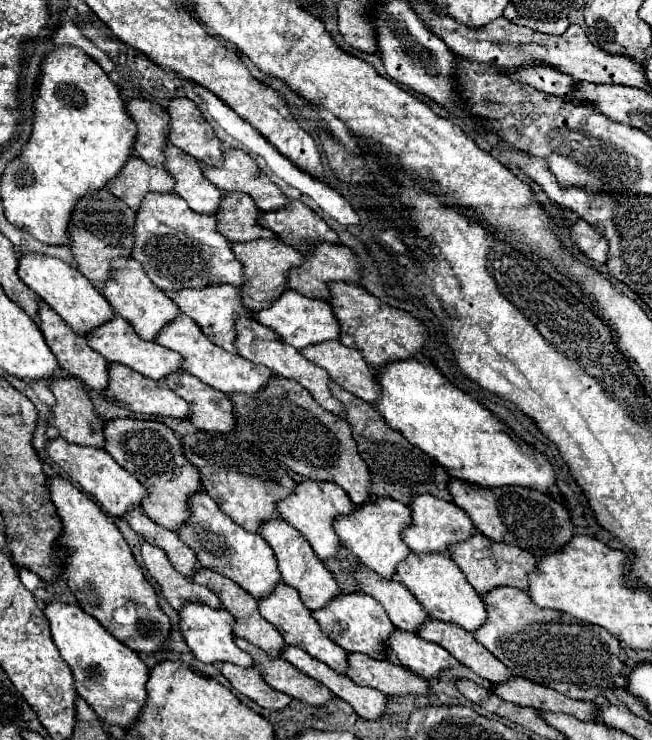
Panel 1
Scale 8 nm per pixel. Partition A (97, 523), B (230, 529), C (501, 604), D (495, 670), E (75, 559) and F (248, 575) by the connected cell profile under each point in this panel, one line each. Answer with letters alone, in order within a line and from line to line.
A E
B F
C
D

